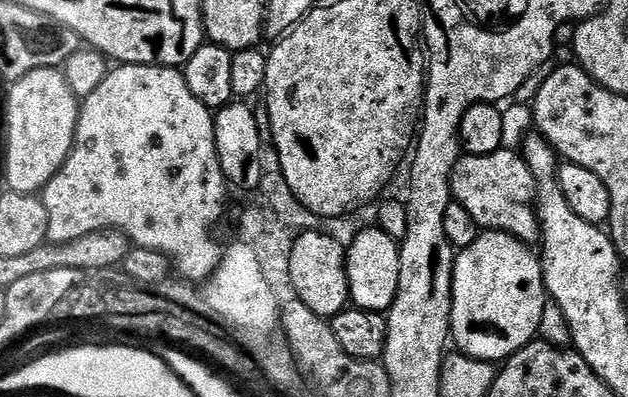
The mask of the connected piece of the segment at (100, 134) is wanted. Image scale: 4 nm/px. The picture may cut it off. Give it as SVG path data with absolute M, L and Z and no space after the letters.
M122 64L110 68L107 76L95 87L95 91L91 91L89 97L80 102L77 127L73 131L73 139L69 151L65 155L65 162L39 194L47 213L46 238L54 245L62 245L63 243L71 243L71 239L80 239L82 235L91 235L95 231L112 229L128 239L136 248L150 249L155 253L161 253L171 262L172 268L173 265L177 268L179 276L186 277L189 281L197 281L196 283L208 281L211 274L217 269L217 264L221 262L223 254L222 246L219 247L213 242L213 228L220 223L221 216L225 213L225 189L227 190L227 182L217 158L213 119L214 114L211 110L203 103L199 103L199 99L195 99L195 95L191 95L185 82L185 74L180 68L168 65Z

